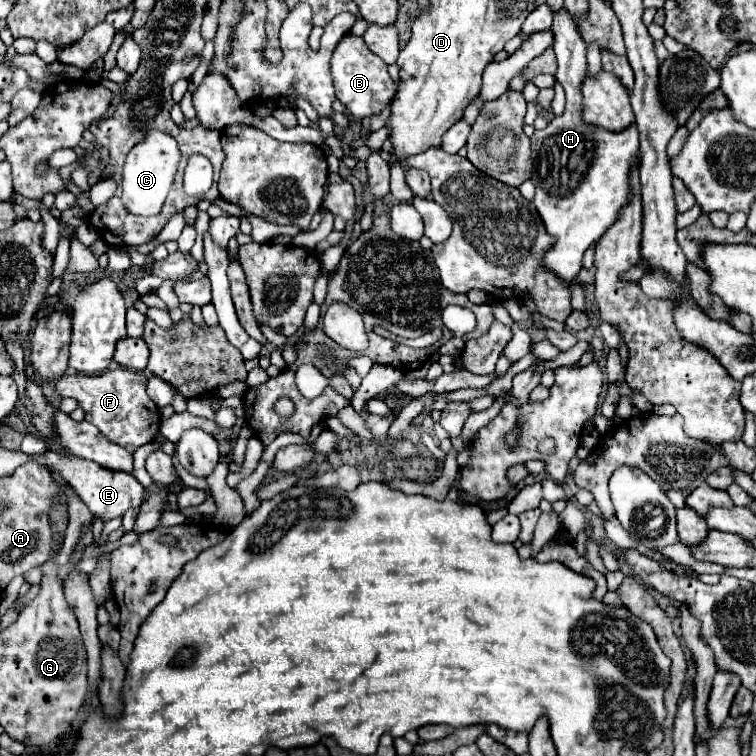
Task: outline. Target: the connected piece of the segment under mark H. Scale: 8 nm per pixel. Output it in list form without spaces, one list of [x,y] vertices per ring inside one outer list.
[[[564,8],[554,14],[552,32],[554,52],[558,58],[554,78],[566,92],[566,110],[544,130],[536,130],[532,136],[532,150],[538,154],[532,174],[536,184],[534,206],[538,208],[546,230],[556,236],[556,244],[546,252],[544,264],[552,268],[558,278],[574,280],[582,270],[582,256],[586,248],[618,220],[620,210],[632,200],[630,170],[638,160],[640,134],[636,124],[630,124],[620,132],[612,132],[582,120],[580,86],[586,72],[586,44]]]

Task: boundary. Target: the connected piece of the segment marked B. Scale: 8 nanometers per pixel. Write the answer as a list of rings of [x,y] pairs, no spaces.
[[[348,34],[340,40],[332,56],[332,78],[336,88],[336,98],[346,106],[354,120],[364,120],[368,116],[380,114],[396,94],[396,82],[388,74],[388,66],[364,44],[360,36]]]

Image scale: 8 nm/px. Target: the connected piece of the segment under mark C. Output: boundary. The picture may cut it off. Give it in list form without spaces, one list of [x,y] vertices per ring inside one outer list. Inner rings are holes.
[[[150,130],[146,134],[146,138],[136,144],[128,158],[126,158],[126,166],[124,166],[124,174],[122,174],[122,202],[124,206],[138,216],[154,216],[160,212],[166,194],[172,186],[176,168],[178,168],[178,160],[180,160],[180,150],[176,140],[160,130]]]

